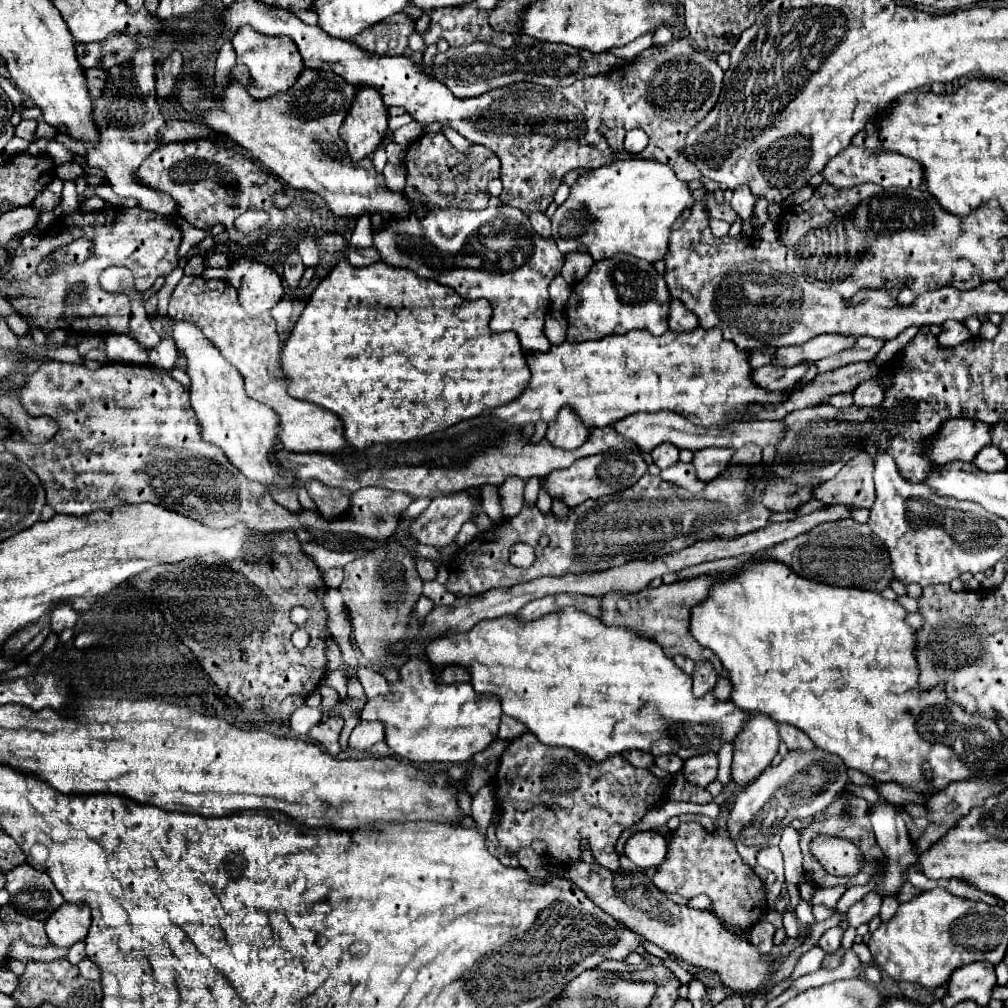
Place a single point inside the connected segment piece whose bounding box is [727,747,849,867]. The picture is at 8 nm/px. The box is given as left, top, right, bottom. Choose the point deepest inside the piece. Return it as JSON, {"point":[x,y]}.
{"point":[803,784]}

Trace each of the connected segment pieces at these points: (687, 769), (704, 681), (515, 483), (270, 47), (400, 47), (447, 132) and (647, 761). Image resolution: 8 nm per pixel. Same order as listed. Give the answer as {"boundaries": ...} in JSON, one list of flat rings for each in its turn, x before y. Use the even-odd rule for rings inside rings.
{"boundaries":[[[713,753,695,755,685,761,681,775,699,787,707,787,717,777,717,757]],[[709,661,695,663,695,673,691,677,693,677,693,695,695,697,701,697,707,691,713,691,715,681,717,681,717,673]],[[507,477,505,483,499,485,499,501,505,517,513,517,523,509,523,487,525,481,519,477]],[[243,27,237,31,237,35,233,35,231,43,237,55,237,63,249,69,251,85,247,89,249,95,253,95,255,99,267,99,273,97,275,93,285,93,303,71,303,61,301,55,297,53,297,45,293,45,289,37,265,37,255,33,253,29]],[[397,13,389,17,389,21,381,21,381,25,373,25,373,29,365,29,365,33,357,35,353,41,377,55,401,55,409,45,409,35,413,33,415,19,405,13]],[[444,126,441,132,447,137,455,149,460,152,465,152,471,146,471,143,467,139,451,127]],[[625,751,621,753,621,757,625,757,629,763,633,763,633,767,637,769,651,769,653,767,653,757,641,751]]]}

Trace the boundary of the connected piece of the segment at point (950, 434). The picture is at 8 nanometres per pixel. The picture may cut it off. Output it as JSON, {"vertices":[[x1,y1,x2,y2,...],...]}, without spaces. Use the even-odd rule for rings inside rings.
{"vertices":[[951,419,943,423,937,441,929,445,925,453,937,465,949,461,973,461,989,443,989,425,973,419]]}

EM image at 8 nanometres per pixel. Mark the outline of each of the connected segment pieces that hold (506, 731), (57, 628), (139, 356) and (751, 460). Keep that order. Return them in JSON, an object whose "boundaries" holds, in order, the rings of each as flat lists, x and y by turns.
{"boundaries":[[[503,715,501,717,501,725,499,725,499,731,497,731,497,739,517,739,525,733,525,727,515,721,513,717,507,717]],[[59,605,51,613,51,629,53,633,61,633,65,627,73,627,77,621,77,615,73,615,73,609,69,605]],[[103,335,105,351,111,361,129,361,133,365,145,365,149,351,129,339,129,335]],[[739,449,733,455,731,467,733,465,757,465,761,463,761,449]]]}

